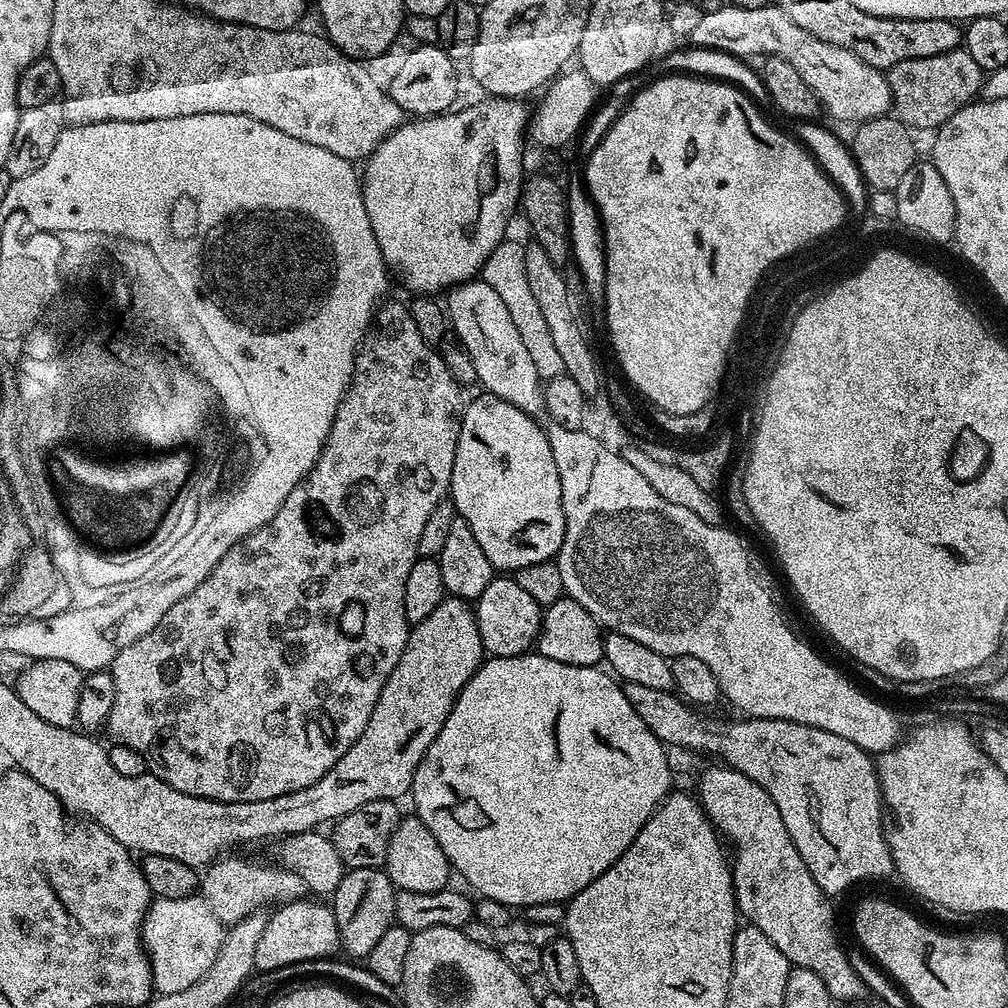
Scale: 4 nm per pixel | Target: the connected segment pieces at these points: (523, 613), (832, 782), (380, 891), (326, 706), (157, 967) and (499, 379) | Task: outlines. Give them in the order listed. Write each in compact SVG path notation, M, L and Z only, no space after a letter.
M493 575L490 586L486 586L486 590L482 590L482 594L474 601L474 611L478 634L489 657L522 656L535 645L536 636L540 632L542 607L518 586L518 582L511 575Z
M624 684L623 689L626 698L630 698L630 706L634 706L638 718L642 718L642 722L646 722L650 734L654 734L666 746L671 746L673 749L675 749L674 747L689 748L692 752L705 752L708 756L717 756L720 759L717 761L723 762L727 767L738 770L742 774L746 774L746 778L758 782L758 786L762 786L762 790L766 790L770 794L770 798L774 798L774 806L778 806L778 814L782 814L782 822L786 822L786 830L790 830L790 838L794 842L798 854L802 854L802 862L806 862L806 870L810 870L814 882L818 882L818 886L824 891L825 896L835 898L839 892L844 892L847 888L854 887L859 880L868 880L871 876L889 875L891 877L893 875L892 855L888 849L888 841L884 839L886 816L882 811L880 779L876 776L873 757L858 746L854 746L854 742L846 742L846 738L838 738L838 734L830 734L830 730L822 730L789 720L757 720L755 718L723 720L720 716L707 716L704 713L707 711L697 710L672 690L654 690L654 686L638 686L637 684Z
M362 867L345 871L338 890L330 898L330 907L338 923L341 951L347 957L367 959L375 943L392 927L396 916L397 891L384 869Z
M390 300L377 307L374 327L356 349L352 381L314 466L298 486L286 494L286 502L282 502L278 514L274 514L266 526L254 530L254 534L226 550L218 566L214 566L206 582L202 582L194 594L186 594L182 602L170 606L162 622L158 622L150 634L138 638L138 642L130 642L130 646L114 658L110 669L114 678L114 710L110 710L106 732L113 736L111 739L115 743L143 752L148 772L174 786L174 790L182 790L182 794L218 802L254 802L262 798L278 798L278 794L297 792L318 782L318 778L322 778L322 774L326 774L326 770L330 770L366 730L366 722L370 722L370 714L374 714L382 686L386 686L386 678L390 678L398 666L398 658L402 658L402 650L406 650L410 631L404 609L406 578L410 575L410 566L414 566L418 559L418 538L426 521L434 506L449 495L452 486L462 415L462 388L450 370L446 370L446 362L442 362L439 351L418 334L411 307Z
M200 895L186 898L153 899L140 927L144 939L144 951L148 954L148 965L152 968L152 987L159 995L178 994L186 986L194 986L198 978L214 966L218 950L224 941L226 926L214 918L210 906Z
M473 278L464 284L457 284L455 288L447 289L446 315L451 331L456 339L466 346L466 354L470 354L470 362L474 362L476 378L481 388L489 396L497 396L522 410L528 416L540 418L545 415L544 390L542 377L534 370L534 361L522 342L514 321L510 318L510 310L506 310L502 297L494 291L494 286L487 284L482 278Z

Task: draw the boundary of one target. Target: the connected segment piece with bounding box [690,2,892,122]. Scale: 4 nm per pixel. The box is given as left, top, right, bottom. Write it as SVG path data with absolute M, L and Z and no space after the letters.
M728 2L725 8L705 11L702 22L698 22L690 40L695 47L714 48L717 52L727 52L737 58L786 58L786 62L790 62L790 66L802 74L802 82L814 90L820 99L821 109L836 120L863 122L876 116L887 116L892 108L888 77L881 69L862 62L842 46L814 38L814 34L802 30L798 22L790 22L790 14L777 8L775 3L769 2L758 10L742 10L742 6Z

